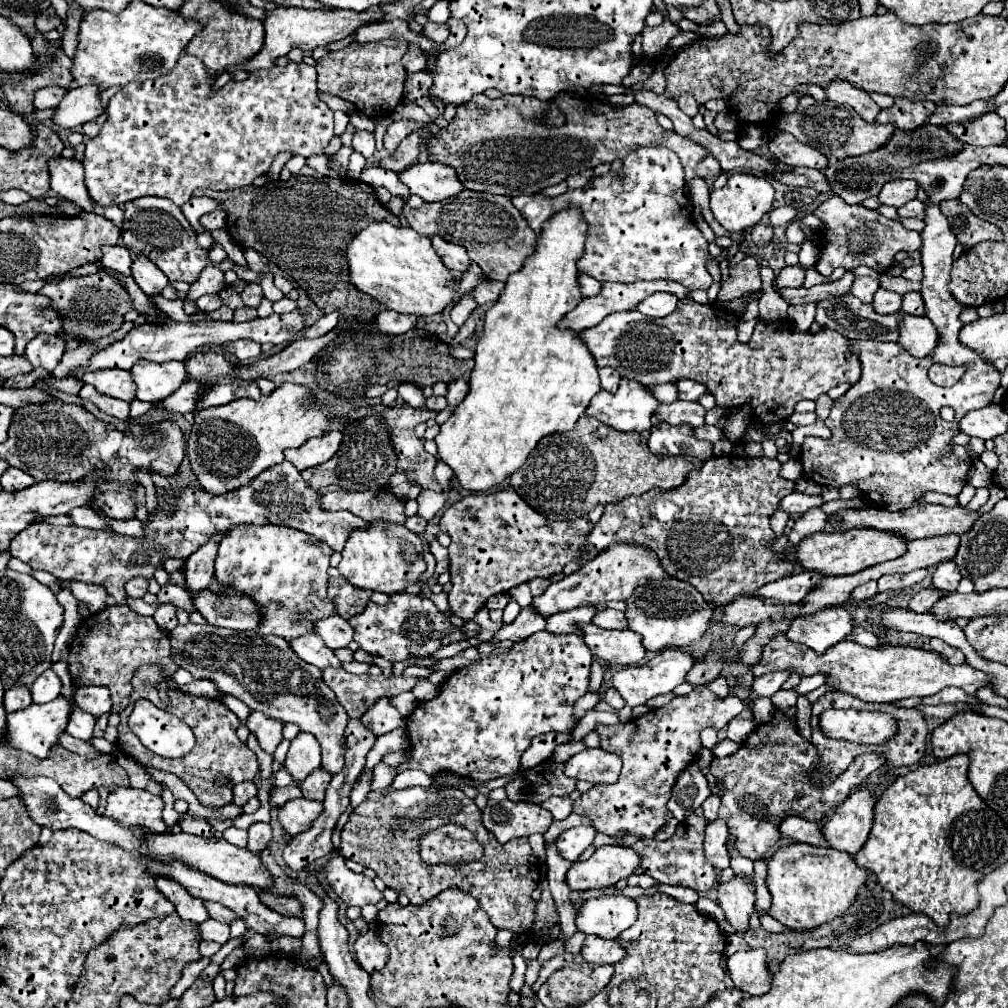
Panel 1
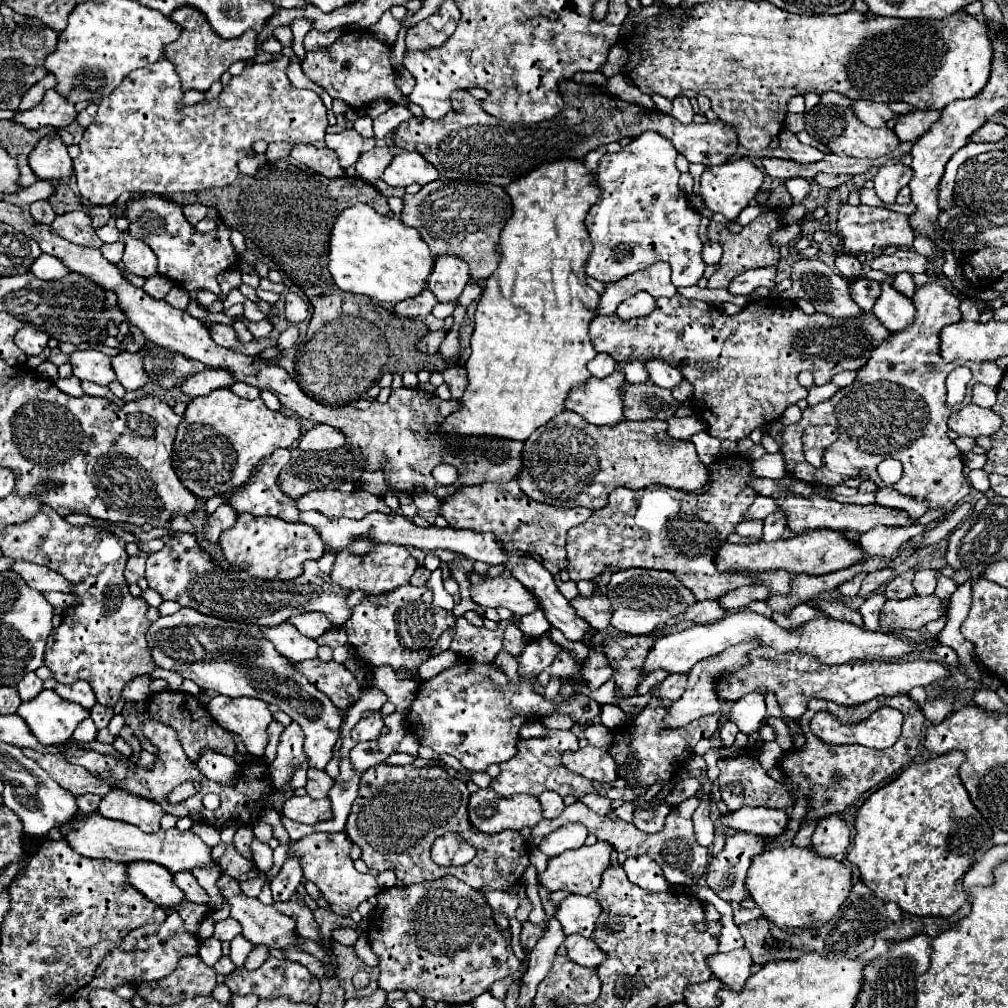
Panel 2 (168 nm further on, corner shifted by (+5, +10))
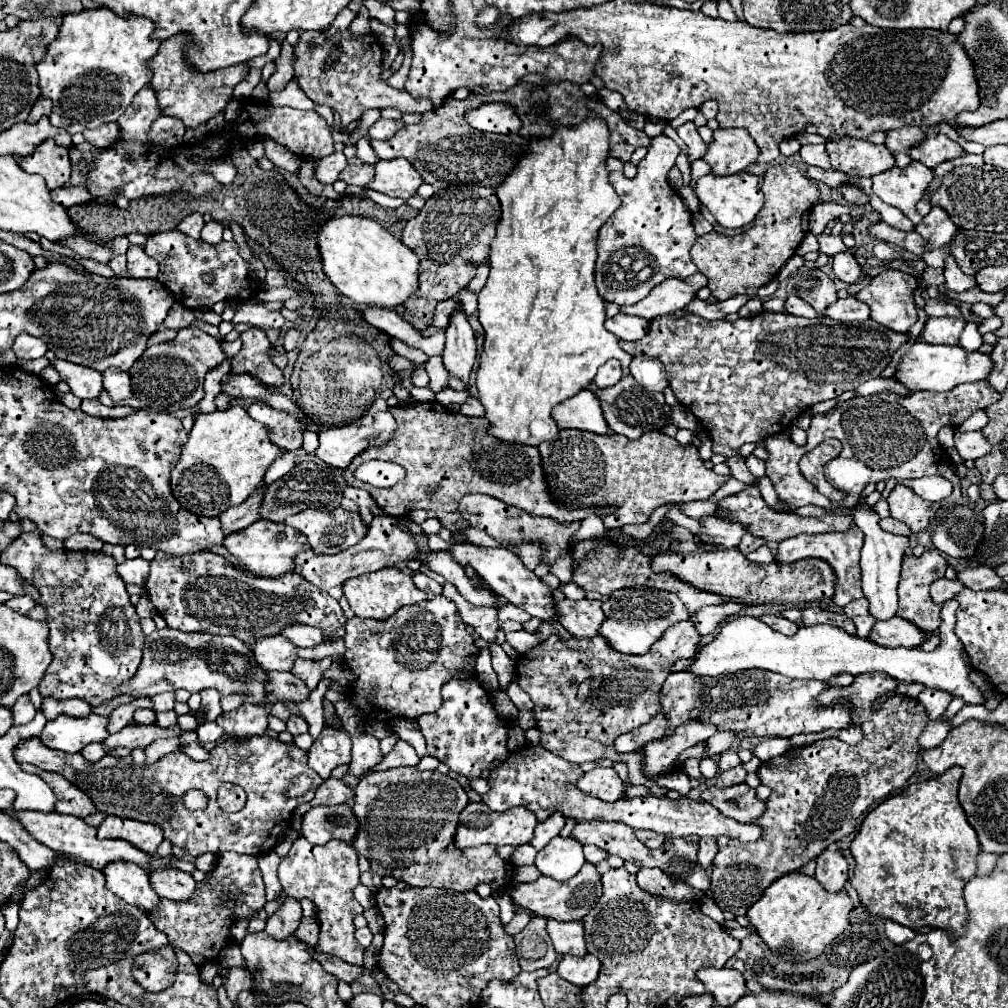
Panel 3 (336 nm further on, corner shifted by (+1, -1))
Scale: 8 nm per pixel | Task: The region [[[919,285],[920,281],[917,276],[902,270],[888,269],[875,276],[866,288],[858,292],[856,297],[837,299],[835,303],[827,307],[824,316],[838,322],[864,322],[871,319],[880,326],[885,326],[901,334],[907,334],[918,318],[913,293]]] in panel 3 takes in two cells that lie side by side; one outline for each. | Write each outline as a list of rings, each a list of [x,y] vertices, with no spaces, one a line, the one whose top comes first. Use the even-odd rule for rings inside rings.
[[[888,269],[875,276],[866,288],[858,292],[856,297],[871,307],[871,320],[895,332],[907,334],[918,318],[913,293],[919,285],[917,276],[902,270]]]
[[[857,297],[837,299],[824,313],[824,316],[838,322],[864,322],[870,319],[870,315],[871,307]]]

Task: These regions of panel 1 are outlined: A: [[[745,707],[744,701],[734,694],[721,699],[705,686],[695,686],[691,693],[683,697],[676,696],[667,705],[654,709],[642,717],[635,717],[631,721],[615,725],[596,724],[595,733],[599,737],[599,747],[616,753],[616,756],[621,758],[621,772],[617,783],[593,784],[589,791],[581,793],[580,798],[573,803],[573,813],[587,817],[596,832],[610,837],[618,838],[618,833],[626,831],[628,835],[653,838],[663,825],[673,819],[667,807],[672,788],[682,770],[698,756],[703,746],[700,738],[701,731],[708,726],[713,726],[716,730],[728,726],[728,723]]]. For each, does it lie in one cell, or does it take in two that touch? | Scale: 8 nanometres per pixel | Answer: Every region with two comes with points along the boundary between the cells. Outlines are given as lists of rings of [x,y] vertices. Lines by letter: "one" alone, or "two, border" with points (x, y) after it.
A: one

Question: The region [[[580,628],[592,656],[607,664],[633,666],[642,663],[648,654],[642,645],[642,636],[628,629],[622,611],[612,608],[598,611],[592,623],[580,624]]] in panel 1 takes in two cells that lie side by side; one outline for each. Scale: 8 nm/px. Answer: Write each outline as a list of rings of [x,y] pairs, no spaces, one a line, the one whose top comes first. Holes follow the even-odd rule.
[[[612,608],[596,612],[592,618],[593,625],[604,630],[625,630],[628,629],[628,621],[622,611]]]
[[[593,623],[580,624],[580,628],[592,656],[607,664],[633,666],[642,663],[648,654],[642,636],[630,629],[604,630]]]

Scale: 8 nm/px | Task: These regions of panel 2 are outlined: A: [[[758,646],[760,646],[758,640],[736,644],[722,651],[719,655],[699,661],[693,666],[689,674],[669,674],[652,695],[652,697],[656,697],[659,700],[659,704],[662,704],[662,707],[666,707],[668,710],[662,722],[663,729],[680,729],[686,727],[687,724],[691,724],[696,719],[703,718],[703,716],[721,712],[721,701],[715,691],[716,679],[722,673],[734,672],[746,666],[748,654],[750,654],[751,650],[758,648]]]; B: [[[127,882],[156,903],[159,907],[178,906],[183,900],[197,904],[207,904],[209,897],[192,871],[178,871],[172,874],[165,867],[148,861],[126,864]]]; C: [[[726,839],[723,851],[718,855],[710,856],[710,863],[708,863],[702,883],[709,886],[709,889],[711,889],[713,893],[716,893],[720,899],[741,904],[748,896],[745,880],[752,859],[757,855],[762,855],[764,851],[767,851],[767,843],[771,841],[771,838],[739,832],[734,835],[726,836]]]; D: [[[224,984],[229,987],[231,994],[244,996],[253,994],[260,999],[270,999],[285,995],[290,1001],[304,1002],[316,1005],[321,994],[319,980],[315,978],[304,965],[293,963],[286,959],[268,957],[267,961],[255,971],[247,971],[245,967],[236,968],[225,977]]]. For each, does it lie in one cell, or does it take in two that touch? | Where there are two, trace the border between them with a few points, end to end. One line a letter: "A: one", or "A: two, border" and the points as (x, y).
A: two, border (688, 674), (686, 676), (685, 689), (668, 710)
B: two, border (172, 874), (172, 881), (184, 894), (185, 899)
C: one
D: one

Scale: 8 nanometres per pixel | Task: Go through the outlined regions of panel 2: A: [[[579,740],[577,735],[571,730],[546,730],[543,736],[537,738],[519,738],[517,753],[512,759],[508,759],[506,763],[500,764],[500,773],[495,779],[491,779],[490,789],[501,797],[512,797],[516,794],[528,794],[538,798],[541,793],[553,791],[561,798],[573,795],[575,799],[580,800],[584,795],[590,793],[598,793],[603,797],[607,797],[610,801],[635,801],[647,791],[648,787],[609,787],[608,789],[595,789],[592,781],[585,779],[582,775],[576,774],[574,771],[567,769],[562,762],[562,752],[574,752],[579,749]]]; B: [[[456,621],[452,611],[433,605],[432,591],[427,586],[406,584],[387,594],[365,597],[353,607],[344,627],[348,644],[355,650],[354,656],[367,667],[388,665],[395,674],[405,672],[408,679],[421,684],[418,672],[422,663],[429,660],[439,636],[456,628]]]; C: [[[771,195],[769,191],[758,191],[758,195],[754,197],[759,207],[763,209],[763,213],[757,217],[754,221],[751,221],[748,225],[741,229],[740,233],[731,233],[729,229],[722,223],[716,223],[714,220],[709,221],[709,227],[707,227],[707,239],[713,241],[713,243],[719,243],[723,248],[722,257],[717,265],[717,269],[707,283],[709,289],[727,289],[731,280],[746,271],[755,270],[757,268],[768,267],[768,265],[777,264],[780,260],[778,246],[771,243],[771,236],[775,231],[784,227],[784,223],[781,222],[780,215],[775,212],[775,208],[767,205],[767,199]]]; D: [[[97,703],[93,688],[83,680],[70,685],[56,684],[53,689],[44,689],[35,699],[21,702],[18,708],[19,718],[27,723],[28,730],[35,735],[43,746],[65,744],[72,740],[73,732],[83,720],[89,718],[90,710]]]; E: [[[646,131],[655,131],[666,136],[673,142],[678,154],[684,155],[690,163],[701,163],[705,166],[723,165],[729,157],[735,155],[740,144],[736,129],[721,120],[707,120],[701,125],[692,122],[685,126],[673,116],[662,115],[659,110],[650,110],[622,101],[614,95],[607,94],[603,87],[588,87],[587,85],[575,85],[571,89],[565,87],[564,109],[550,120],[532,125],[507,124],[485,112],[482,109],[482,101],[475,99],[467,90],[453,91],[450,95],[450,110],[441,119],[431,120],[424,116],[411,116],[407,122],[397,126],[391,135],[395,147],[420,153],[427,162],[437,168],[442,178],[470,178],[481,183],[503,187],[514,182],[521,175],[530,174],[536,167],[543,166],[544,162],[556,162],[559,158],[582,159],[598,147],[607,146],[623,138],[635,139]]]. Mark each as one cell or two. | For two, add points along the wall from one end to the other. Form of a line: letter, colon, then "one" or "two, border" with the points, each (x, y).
A: one
B: one
C: one
D: two, border (52, 690), (62, 698), (77, 702), (89, 710)
E: one

